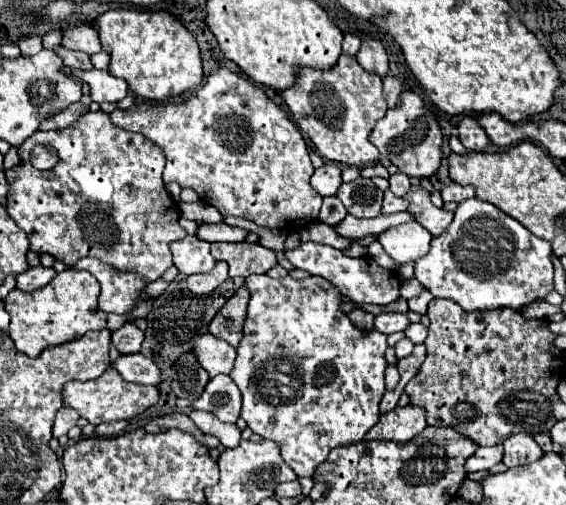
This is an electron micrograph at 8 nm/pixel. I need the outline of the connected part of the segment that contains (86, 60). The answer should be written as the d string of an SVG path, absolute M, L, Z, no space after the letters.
M56 46L54 52L64 60L64 64L68 68L80 68L80 70L90 70L92 68L90 56L86 56L84 52L70 52L64 46Z

